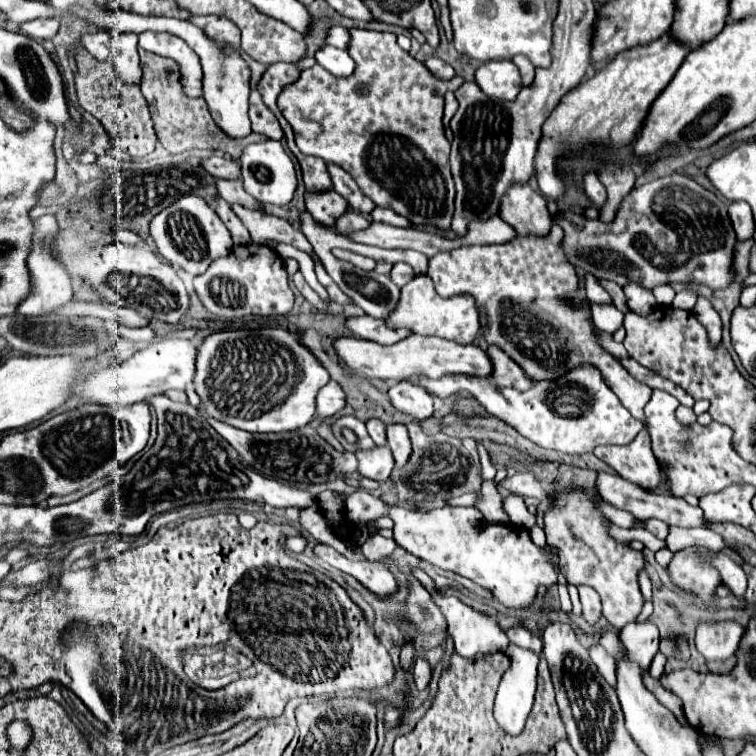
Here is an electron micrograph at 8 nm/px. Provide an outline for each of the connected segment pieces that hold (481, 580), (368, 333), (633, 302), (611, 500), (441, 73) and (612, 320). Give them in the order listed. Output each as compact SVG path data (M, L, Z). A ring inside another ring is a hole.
M369 495L369 501L373 511L371 519L375 519L375 515L387 515L395 521L393 539L401 549L421 561L475 581L507 609L527 609L533 605L539 585L551 587L557 583L557 553L553 549L537 549L525 527L487 523L473 507L443 507L423 513L391 507L373 495ZM549 555L555 563L549 563Z
M369 315L347 319L347 327L357 337L369 339L369 341L375 341L381 345L393 345L395 341L403 341L413 333L411 329L391 329L389 325L385 325L383 319L375 319Z
M629 281L627 285L623 285L623 291L625 291L625 297L627 297L627 305L633 313L639 313L639 315L645 317L647 313L651 313L653 305L657 305L653 293L643 289L643 285L635 285L633 281Z
M599 471L597 473L597 481L595 481L595 491L599 493L599 497L605 503L609 503L609 505L613 505L617 509L625 509L625 511L633 513L637 519L661 519L667 525L675 525L675 527L707 527L707 521L703 517L701 507L691 507L681 497L643 491L643 489L631 485L629 481L621 479L619 475L613 475L613 473Z
M429 57L429 59L425 61L425 65L427 65L427 69L429 69L435 77L439 77L439 79L451 79L451 77L455 75L453 67L447 65L445 61L441 61L439 57Z
M591 305L593 311L593 323L599 331L613 335L615 329L619 329L623 325L623 313L619 309L615 309L613 305Z

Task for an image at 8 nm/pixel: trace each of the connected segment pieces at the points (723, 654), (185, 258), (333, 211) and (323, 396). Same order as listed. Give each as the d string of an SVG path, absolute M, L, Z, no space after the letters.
M701 621L695 631L695 645L707 661L725 661L735 655L743 633L745 629L735 621Z
M185 195L171 203L167 209L163 209L161 213L157 213L149 223L149 233L157 245L159 255L171 265L181 267L191 275L205 273L211 261L225 257L233 249L231 233L227 231L223 221L207 205L207 201L195 195Z
M335 191L305 195L305 207L319 223L327 227L333 227L335 221L349 209L347 201Z
M329 381L317 395L317 417L327 419L345 407L345 393L337 381Z

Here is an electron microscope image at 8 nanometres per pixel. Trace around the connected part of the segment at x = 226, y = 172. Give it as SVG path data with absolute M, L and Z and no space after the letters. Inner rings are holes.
M211 155L209 159L203 159L201 165L209 175L213 175L217 179L237 179L239 177L239 163L235 159Z

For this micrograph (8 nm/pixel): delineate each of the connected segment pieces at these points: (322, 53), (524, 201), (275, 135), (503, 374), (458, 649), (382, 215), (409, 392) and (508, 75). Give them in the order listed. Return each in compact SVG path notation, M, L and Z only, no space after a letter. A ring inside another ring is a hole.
M329 45L321 47L315 53L315 59L319 61L321 67L325 67L337 77L349 77L355 71L355 61L349 57L347 51L341 51L337 47L329 47Z
M517 183L507 189L499 201L499 217L513 225L517 235L547 235L553 225L545 197L533 191L529 183Z
M253 89L249 97L249 117L251 117L255 133L265 135L267 139L275 139L275 141L283 139L283 131L279 127L277 117L267 109L267 105L263 105L257 89Z
M489 345L487 353L493 361L493 375L491 381L499 387L515 387L519 391L527 391L533 381L523 373L523 369L511 361L511 357L507 357L507 353L503 353L503 349L499 349L499 345Z
M413 569L413 575L417 577L417 581L421 585L425 585L425 589L433 591L433 601L435 605L439 605L445 621L447 621L447 631L453 639L453 647L455 647L455 653L459 653L461 657L473 657L473 655L488 654L495 652L505 652L509 646L509 639L507 639L506 633L499 629L497 621L493 617L487 617L483 613L477 613L475 609L471 609L469 605L461 603L457 597L447 597L447 595L441 595L435 587L433 579L427 573L423 573L421 569Z
M375 207L371 213L373 221L381 221L387 225L395 225L395 227L411 227L411 223L407 221L407 217L391 211L391 209L383 209L383 207Z
M401 381L391 387L391 403L415 419L427 419L433 415L433 395L427 393L427 389L421 385L409 381Z
M487 61L475 71L475 81L487 97L511 101L523 89L519 69L513 61Z

